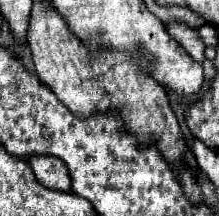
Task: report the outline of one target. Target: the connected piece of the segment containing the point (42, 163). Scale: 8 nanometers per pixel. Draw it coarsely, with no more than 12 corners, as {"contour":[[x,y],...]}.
{"contour":[[29,155],[37,181],[71,191],[65,163],[51,155]]}

